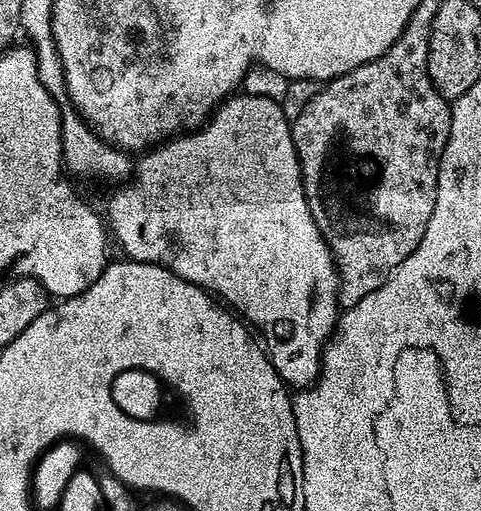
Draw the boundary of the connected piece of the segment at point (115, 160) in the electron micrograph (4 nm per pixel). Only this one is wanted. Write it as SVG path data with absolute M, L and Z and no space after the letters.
M30 35L26 39L34 39L34 43L31 46L34 55L36 56L38 79L42 83L42 87L46 87L46 91L50 91L50 95L54 99L54 103L60 112L60 126L62 127L62 155L64 156L62 162L63 168L67 170L69 174L77 173L80 177L101 177L104 181L121 180L120 182L123 182L130 173L130 161L129 165L127 161L129 158L125 156L121 150L109 145L108 142L100 138L100 136L97 135L95 131L84 122L84 120L82 120L80 114L76 112L76 108L72 106L71 99L68 98L66 79L64 78L62 65L56 65L61 59L59 55L54 55L54 47L52 49L52 57L54 57L54 61L52 61L52 65L50 65L50 63L46 65L48 69L44 69L42 55L48 55L48 57L50 57L50 51L42 51L42 49L40 49L40 43L42 43L40 37Z

